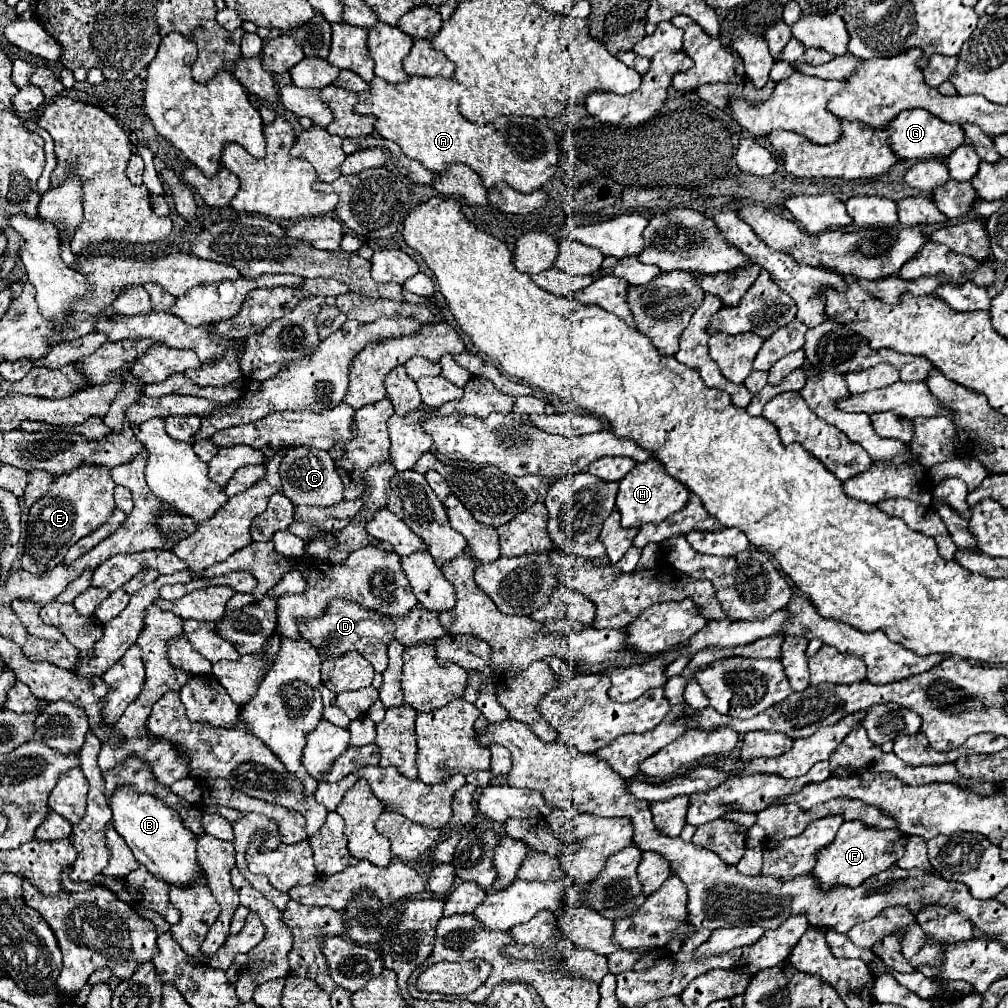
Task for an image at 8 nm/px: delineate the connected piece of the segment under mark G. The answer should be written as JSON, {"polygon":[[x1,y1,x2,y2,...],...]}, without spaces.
{"polygon":[[903,111,903,115,897,115,895,123,891,123,891,127,887,127,887,133,889,133,889,143,891,143,891,147,899,159,947,161,949,155,957,147,971,143,961,125,943,123,943,121,935,119,933,115,927,115,927,111]]}

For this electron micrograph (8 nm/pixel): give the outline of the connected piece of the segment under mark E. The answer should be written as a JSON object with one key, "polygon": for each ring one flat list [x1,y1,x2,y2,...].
{"polygon":[[83,465,71,471,69,475,55,477,51,491,43,499,39,499,29,511,21,567,29,573,43,573,59,565,73,543,77,543,81,537,89,535,103,523,107,523,115,509,113,489,115,483,109,477,109,469,105,467]]}

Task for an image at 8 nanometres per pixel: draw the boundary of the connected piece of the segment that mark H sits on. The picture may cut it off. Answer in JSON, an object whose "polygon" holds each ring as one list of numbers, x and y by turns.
{"polygon":[[649,459,645,463,639,463,621,483,617,491,617,507,621,513,621,525,625,529,639,529,647,523,661,523,669,515,681,511,689,503,689,491,679,483,677,479,671,479,667,475,665,467,657,459]]}

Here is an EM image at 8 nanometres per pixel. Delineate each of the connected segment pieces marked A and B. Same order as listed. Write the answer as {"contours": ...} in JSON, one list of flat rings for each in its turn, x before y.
{"contours":[[[375,77,371,91,359,93,355,111,373,115,381,137,395,141,409,159,419,161,435,175,443,175,453,163,463,163,479,173,487,189,501,181,521,193,541,189,559,167,555,133,537,119,515,115,489,125,469,123,459,113,459,95,453,95,453,87,459,83,445,77,409,77,407,83,397,85]],[[117,789,109,801,113,811,115,831,125,839,135,859,149,869,157,879,175,885,191,887,203,875,203,867,197,859,197,837,183,825,181,817,147,793,135,793,133,789]]]}

